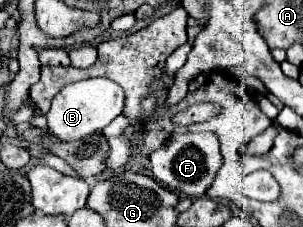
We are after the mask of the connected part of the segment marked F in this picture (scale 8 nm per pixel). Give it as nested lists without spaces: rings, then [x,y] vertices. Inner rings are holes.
[[[195,132],[195,134],[173,134],[159,150],[151,154],[151,170],[157,182],[167,186],[173,192],[185,194],[189,198],[199,198],[211,186],[217,170],[221,168],[219,140],[213,132]]]

